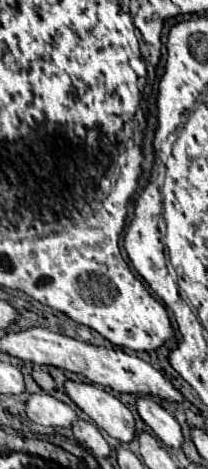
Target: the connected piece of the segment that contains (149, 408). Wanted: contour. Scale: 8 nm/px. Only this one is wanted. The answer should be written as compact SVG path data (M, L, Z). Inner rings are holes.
M137 397L135 401L137 413L139 417L153 429L153 433L169 447L179 449L183 443L183 435L181 435L181 427L175 421L175 417L165 411L157 401L153 401L151 397Z

